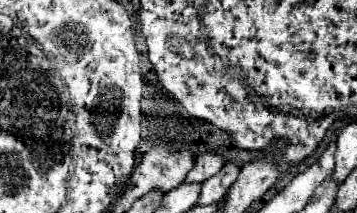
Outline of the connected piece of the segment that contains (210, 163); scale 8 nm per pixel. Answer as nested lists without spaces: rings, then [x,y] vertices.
[[[206,151],[206,153],[198,155],[198,159],[196,159],[194,167],[190,169],[186,181],[198,181],[198,183],[202,183],[202,181],[210,179],[222,165],[224,165],[224,157],[222,155],[218,155],[214,151]]]

